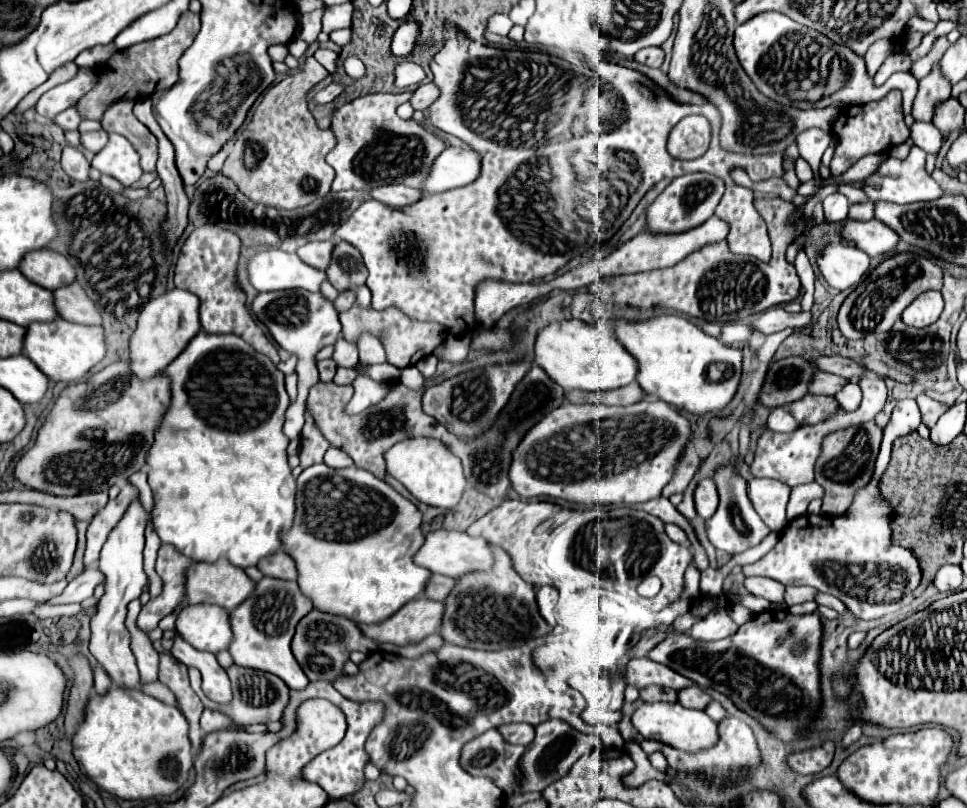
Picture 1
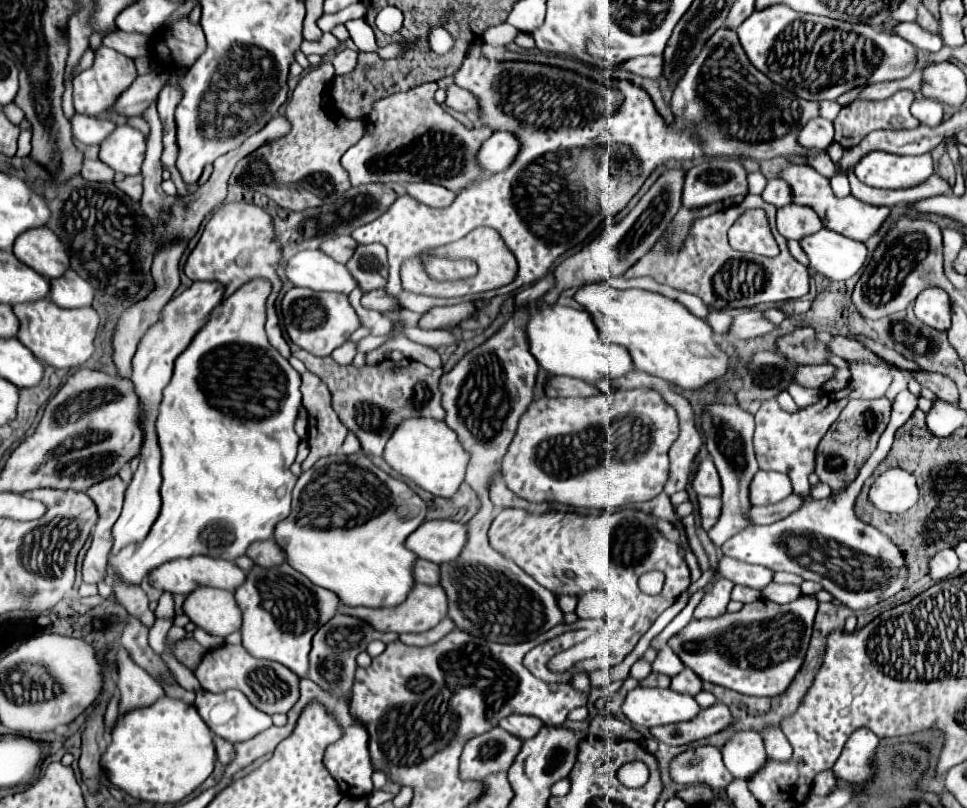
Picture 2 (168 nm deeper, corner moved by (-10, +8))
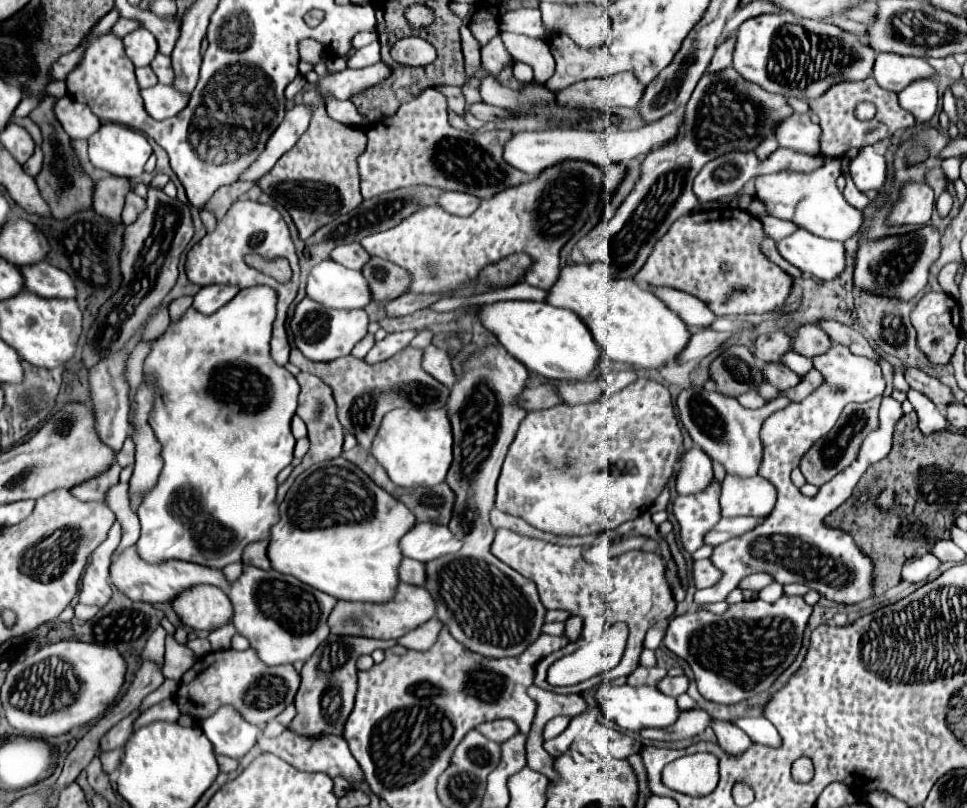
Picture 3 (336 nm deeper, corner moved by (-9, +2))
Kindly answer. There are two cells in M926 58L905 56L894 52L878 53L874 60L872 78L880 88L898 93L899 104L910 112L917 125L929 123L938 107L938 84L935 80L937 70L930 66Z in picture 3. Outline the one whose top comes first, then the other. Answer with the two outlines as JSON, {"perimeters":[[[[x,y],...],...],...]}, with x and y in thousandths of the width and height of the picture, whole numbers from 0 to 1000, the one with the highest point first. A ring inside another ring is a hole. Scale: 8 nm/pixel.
{"perimeters":[[[[925,64],[908,66],[904,74],[902,97],[910,109],[929,115],[945,99],[968,97],[969,87],[959,75],[958,72]]],[[[951,98],[929,114],[930,129],[941,139],[948,155],[961,152],[970,132],[970,104],[967,98]]]]}

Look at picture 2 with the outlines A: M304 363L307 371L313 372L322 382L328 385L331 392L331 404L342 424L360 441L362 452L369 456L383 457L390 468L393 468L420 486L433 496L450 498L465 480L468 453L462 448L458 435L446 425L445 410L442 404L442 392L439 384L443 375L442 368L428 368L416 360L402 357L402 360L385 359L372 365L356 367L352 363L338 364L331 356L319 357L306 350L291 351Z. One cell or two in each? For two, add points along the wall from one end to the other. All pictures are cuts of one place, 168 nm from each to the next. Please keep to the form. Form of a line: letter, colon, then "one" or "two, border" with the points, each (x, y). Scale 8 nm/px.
A: two, border (443, 421), (429, 416), (406, 417), (387, 439), (382, 452), (383, 456)

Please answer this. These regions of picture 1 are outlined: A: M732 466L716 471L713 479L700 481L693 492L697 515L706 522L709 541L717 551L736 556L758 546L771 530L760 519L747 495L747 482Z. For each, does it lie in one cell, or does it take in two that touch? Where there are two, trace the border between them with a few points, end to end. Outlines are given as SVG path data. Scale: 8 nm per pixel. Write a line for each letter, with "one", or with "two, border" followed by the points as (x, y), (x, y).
A: two, border (713, 479), (717, 489), (718, 505), (715, 512), (706, 521)

